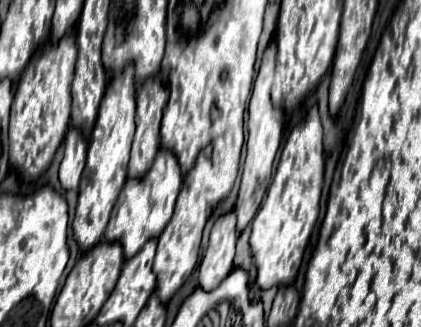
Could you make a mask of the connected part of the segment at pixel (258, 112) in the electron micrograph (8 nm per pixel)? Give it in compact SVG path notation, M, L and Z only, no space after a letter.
M270 40L264 56L262 56L262 64L254 82L254 90L252 90L252 98L250 98L250 106L248 106L248 140L246 140L246 162L244 162L244 170L242 170L242 182L240 182L240 192L238 192L238 200L234 206L234 212L238 216L238 230L242 232L248 222L254 218L266 188L270 184L270 176L272 176L272 162L276 158L276 152L280 148L282 142L282 128L284 128L284 112L280 108L274 108L272 100L270 100L270 88L272 88L272 76L274 76L274 58L276 58L276 40Z

